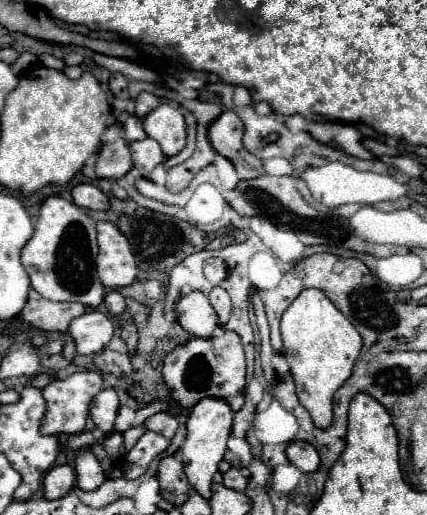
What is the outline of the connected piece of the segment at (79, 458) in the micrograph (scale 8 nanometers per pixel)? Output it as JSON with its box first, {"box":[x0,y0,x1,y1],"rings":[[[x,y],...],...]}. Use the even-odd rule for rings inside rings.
{"box":[75,448,107,490],"rings":[[[89,448],[77,450],[75,472],[77,472],[77,486],[81,490],[97,490],[107,478],[99,460],[89,452]]]}

